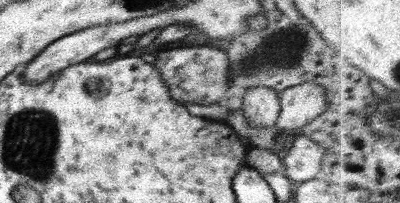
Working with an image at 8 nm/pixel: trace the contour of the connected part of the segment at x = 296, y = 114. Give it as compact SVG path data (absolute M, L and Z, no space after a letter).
M318 82L290 86L280 94L281 107L276 127L282 132L301 129L327 109L325 89L322 82Z

